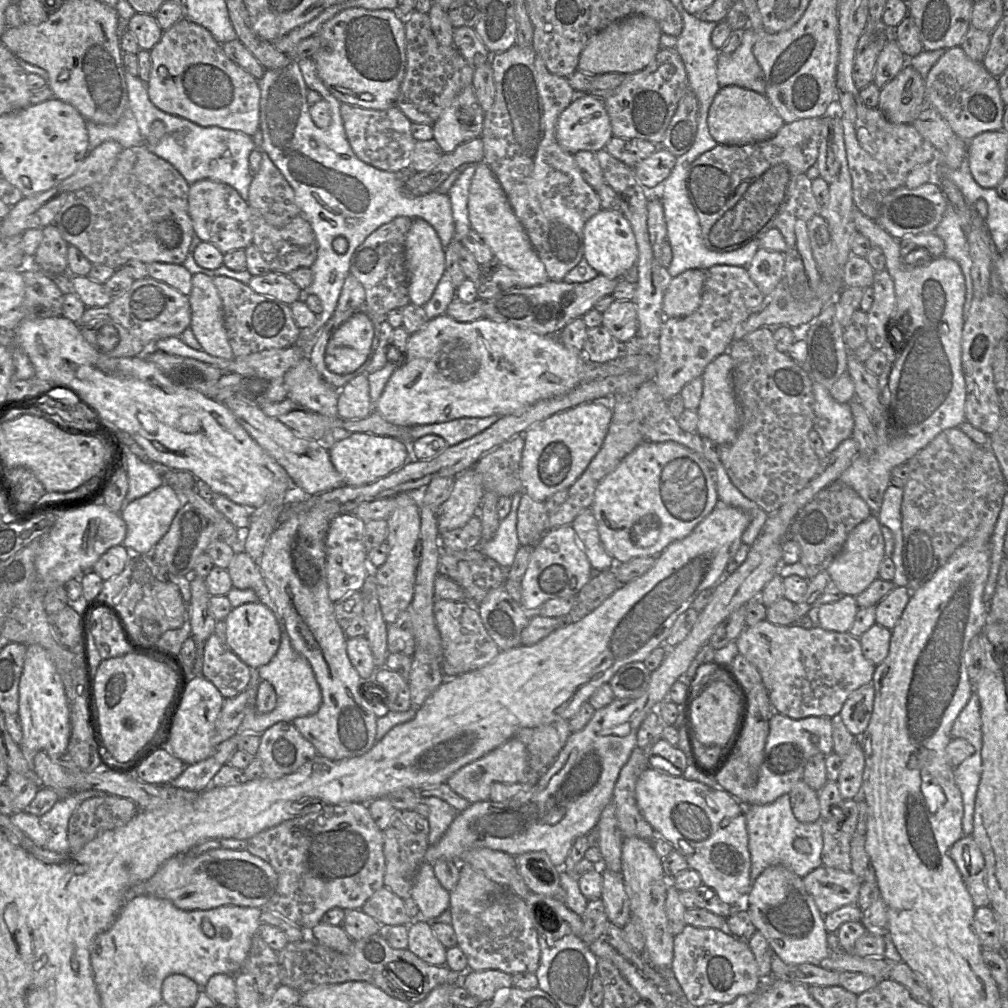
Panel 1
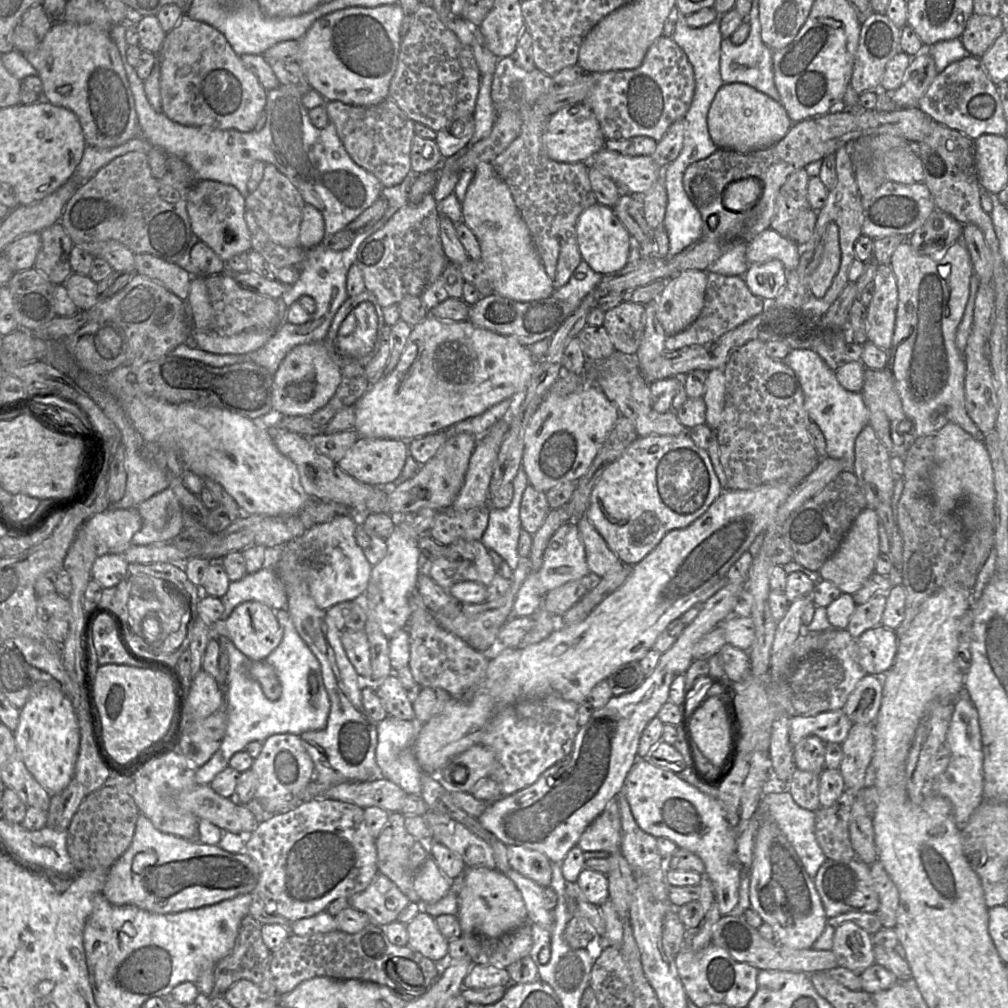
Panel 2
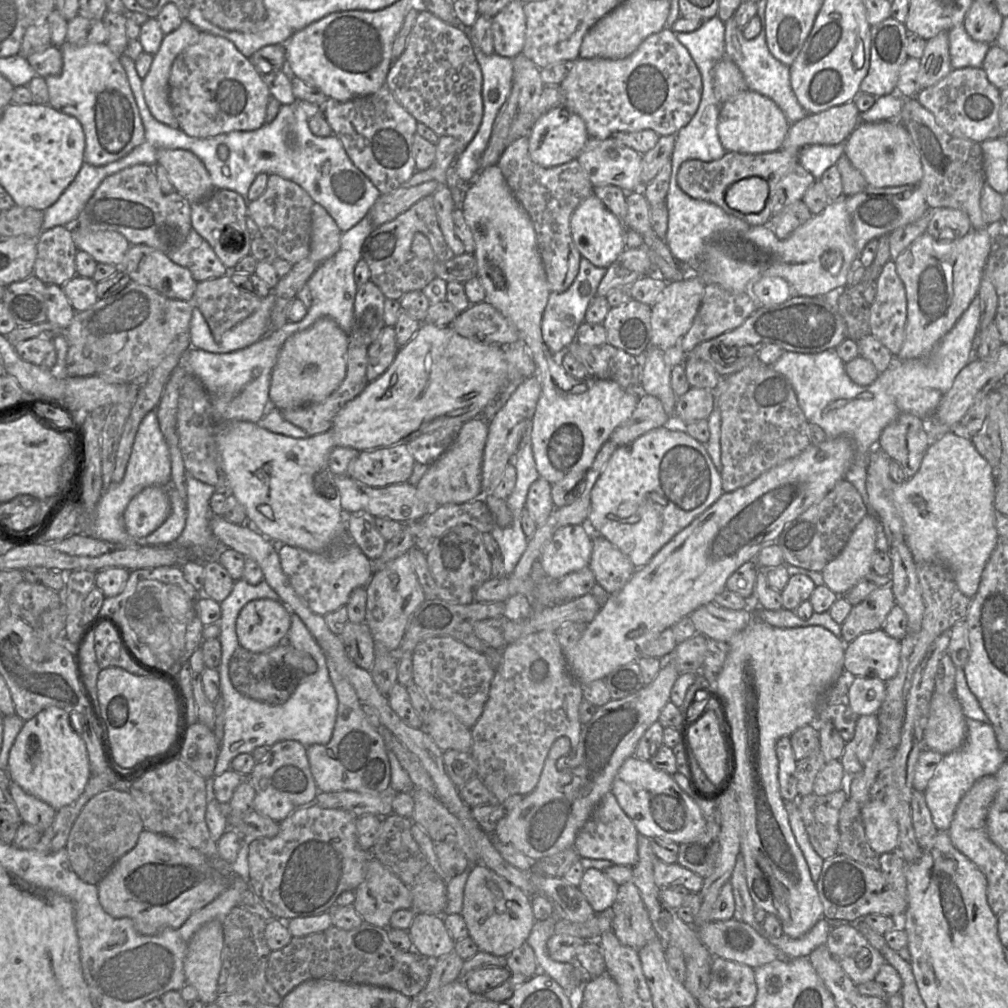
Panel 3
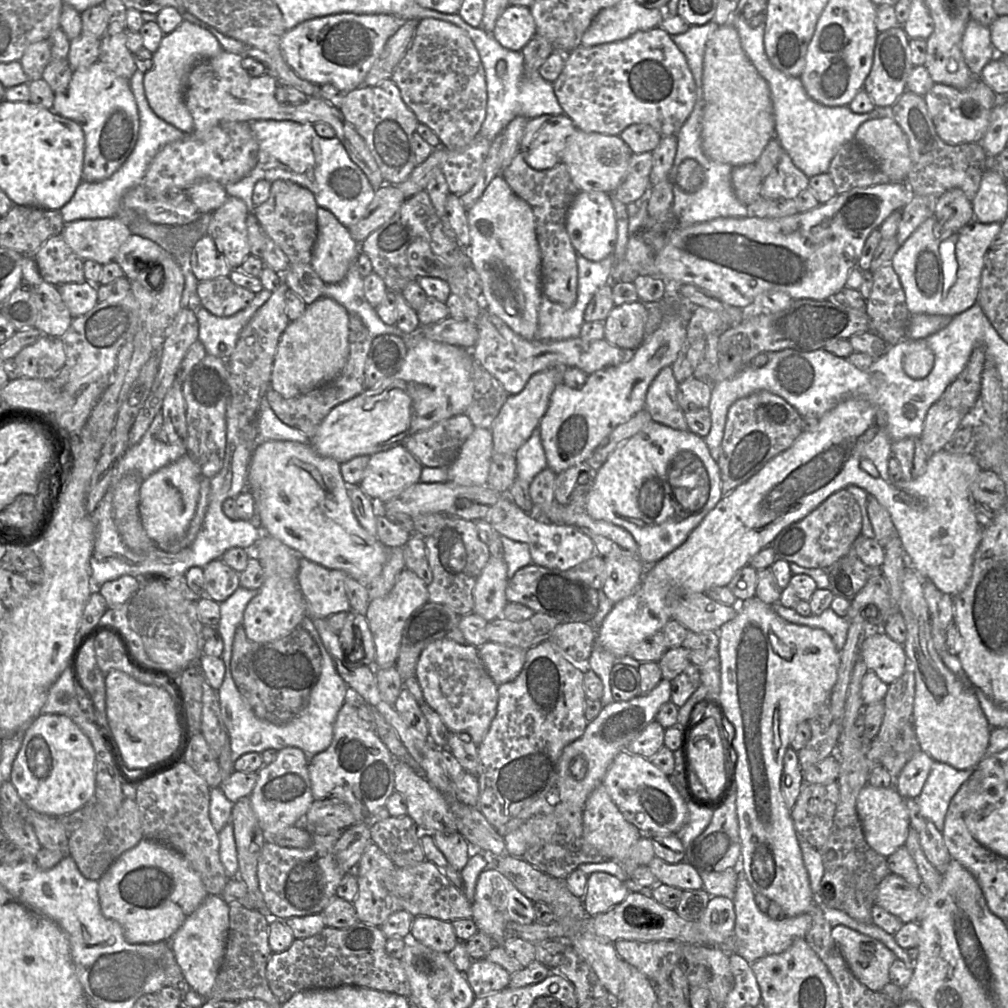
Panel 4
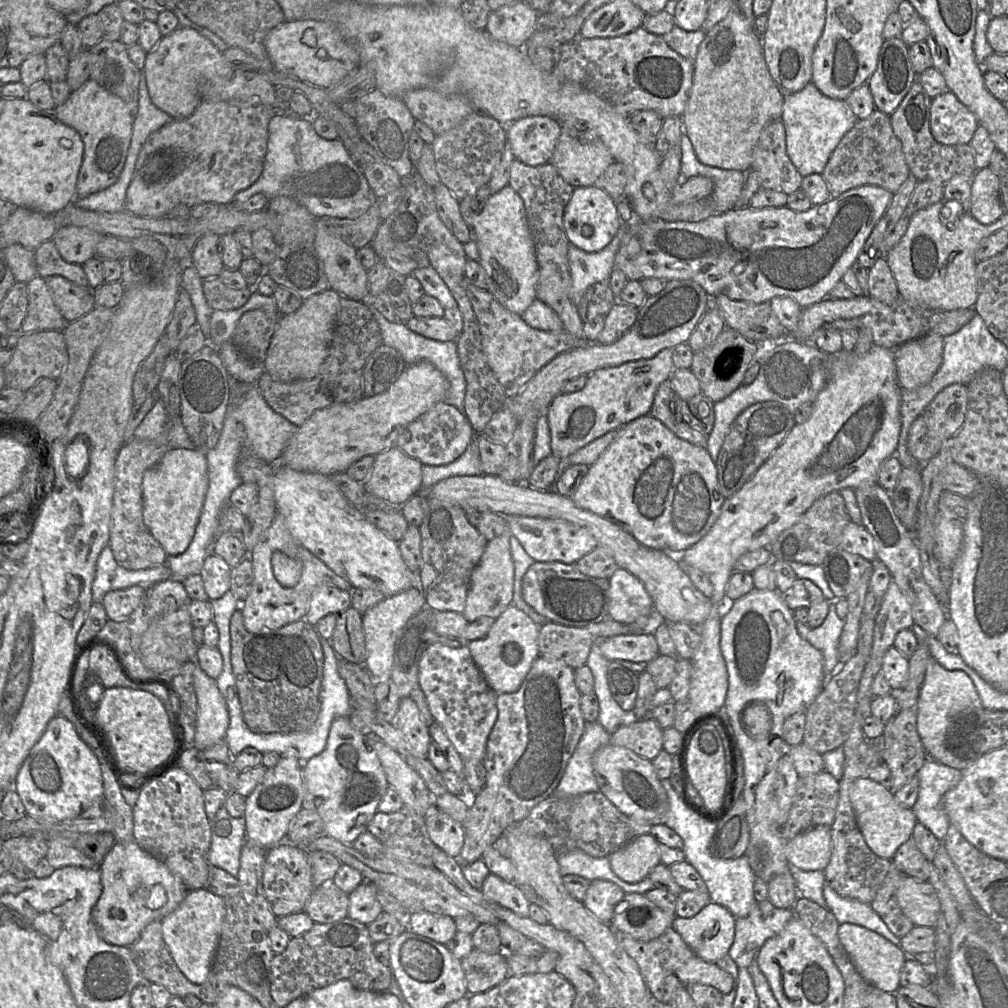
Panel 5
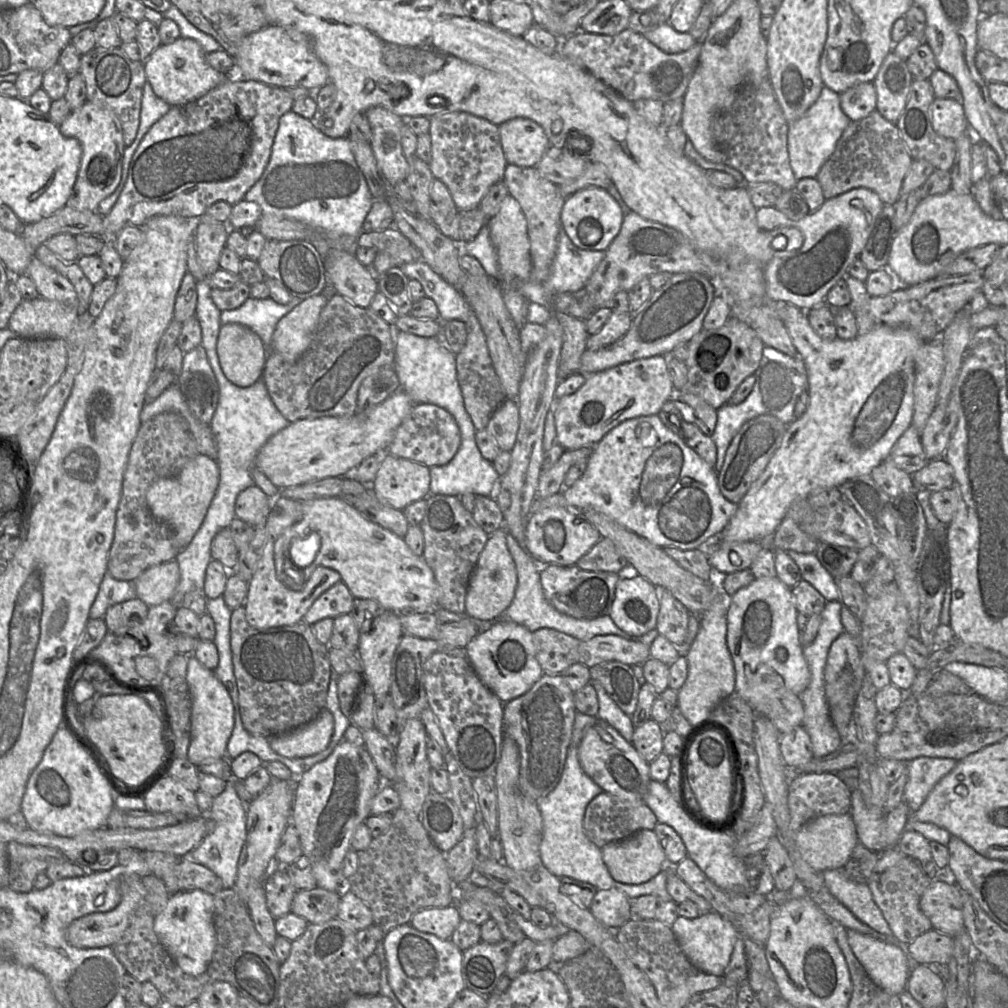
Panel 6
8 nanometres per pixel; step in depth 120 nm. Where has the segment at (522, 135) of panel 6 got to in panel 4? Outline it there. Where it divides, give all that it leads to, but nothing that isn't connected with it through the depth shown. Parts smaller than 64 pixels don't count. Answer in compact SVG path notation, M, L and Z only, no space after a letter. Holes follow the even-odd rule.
M566 114L530 118L523 132L520 152L533 169L552 168L561 162L567 139L576 128Z

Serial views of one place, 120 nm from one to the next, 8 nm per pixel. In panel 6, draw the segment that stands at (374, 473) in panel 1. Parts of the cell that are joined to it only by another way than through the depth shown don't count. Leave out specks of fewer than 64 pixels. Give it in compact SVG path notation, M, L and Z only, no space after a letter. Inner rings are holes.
M384 452L375 479L369 486L389 506L403 510L430 495L430 470L421 463Z

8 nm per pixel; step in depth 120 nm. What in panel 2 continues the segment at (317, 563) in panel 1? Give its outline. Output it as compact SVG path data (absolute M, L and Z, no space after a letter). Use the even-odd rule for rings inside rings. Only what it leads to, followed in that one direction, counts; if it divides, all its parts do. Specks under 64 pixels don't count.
M281 547L275 571L282 581L288 599L287 611L293 624L318 659L321 675L331 706L325 728L306 731L300 735L302 743L314 764L314 780L321 785L333 786L343 782L366 782L381 779L381 770L376 762L378 742L377 724L367 715L361 691L363 681L349 661L341 642L341 632L332 623L327 623L325 610L318 608L302 579L302 559L295 550Z

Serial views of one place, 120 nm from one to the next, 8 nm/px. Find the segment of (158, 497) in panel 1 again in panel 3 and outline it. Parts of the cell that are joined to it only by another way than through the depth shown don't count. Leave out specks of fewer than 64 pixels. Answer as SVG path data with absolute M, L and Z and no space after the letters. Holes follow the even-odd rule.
M168 490L171 512L164 523L143 539L149 546L169 546L175 544L182 534L187 519L187 491L186 499L182 499L177 491Z

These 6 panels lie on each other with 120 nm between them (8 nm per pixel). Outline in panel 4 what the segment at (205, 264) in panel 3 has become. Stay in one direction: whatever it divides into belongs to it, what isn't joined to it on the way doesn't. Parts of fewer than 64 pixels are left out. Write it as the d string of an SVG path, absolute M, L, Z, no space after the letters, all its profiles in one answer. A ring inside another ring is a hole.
M209 235L202 236L196 242L190 254L189 266L199 282L228 276L232 270Z

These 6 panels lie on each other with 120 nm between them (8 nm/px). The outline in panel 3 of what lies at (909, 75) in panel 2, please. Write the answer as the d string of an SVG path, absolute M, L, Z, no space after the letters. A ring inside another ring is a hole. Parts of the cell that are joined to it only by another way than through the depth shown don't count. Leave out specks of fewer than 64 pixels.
M941 31L926 42L917 75L919 89L935 85L952 70L948 31Z

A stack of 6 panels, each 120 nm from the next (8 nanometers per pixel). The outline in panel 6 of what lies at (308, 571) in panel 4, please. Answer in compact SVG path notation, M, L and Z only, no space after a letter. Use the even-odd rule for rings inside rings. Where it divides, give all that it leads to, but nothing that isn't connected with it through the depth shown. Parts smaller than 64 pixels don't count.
M338 582L323 592L311 605L303 620L309 625L315 624L324 618L336 618L349 614L353 606L354 597L348 587Z

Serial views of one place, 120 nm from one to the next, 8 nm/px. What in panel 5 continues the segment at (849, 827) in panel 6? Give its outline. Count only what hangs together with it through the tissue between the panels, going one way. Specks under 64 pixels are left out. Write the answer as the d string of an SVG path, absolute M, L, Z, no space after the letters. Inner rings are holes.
M818 825L787 841L785 855L790 867L823 871L831 857L831 829Z

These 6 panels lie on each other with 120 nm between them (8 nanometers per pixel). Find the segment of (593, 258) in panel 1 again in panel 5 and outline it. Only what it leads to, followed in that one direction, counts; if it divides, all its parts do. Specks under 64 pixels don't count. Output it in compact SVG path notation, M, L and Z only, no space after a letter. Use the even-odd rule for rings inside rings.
M598 186L578 187L565 208L563 224L570 243L585 252L604 249L621 230L617 203L604 189Z

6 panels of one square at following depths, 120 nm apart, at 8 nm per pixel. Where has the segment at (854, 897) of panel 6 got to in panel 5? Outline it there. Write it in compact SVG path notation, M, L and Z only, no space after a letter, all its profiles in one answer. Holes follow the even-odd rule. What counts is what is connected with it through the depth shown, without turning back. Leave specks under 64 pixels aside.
M826 883L823 887L823 897L827 909L839 924L848 923L864 927L902 949L900 939L888 929L880 916L872 909L871 904L841 897Z

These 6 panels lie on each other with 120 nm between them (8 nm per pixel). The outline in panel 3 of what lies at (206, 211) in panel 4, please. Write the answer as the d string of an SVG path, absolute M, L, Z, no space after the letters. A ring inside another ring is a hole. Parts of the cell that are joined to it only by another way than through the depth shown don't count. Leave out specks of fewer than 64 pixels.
M159 149L157 164L166 170L176 192L190 204L207 198L215 187L202 161L184 149Z

